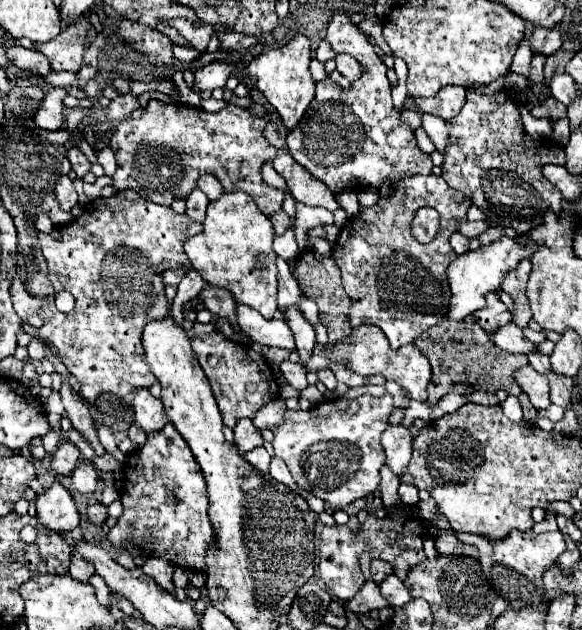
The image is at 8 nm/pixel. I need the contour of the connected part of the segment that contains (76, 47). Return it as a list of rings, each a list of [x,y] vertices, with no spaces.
[[[82,19],[76,25],[66,27],[58,37],[48,43],[34,43],[34,49],[44,53],[52,71],[79,71],[84,55],[84,39],[90,23]]]

